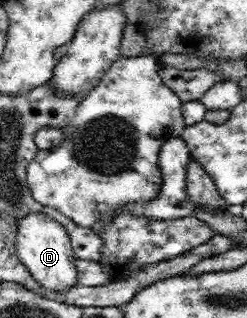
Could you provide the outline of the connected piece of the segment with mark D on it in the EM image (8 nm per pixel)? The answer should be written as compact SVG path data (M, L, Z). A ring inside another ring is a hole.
M31 213L16 222L16 246L18 258L29 269L33 279L46 290L67 292L78 284L76 256L66 229L45 213Z

